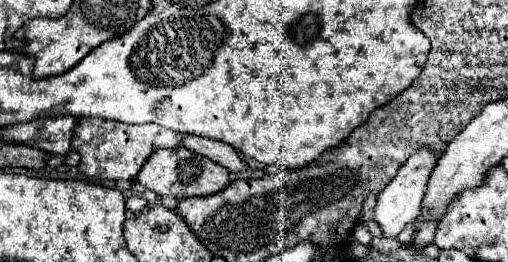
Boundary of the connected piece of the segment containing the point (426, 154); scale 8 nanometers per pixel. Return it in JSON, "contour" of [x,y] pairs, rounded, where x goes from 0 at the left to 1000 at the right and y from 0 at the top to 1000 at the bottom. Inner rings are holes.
{"contour":[[[829,565],[829,573],[813,580],[813,595],[781,656],[781,672],[742,740],[742,786],[738,786],[734,840],[746,855],[754,901],[778,908],[797,870],[797,855],[813,847],[825,824],[825,809],[829,809],[829,763],[833,763],[833,740],[841,725],[841,687],[848,672],[856,626],[860,626],[860,603],[856,603],[852,573]]]}

